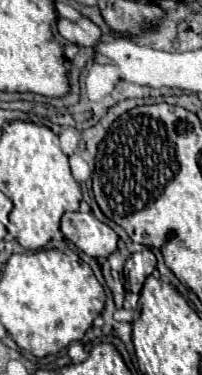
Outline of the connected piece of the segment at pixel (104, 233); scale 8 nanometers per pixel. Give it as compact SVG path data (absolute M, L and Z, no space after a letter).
M64 212L60 230L68 244L92 258L108 258L116 250L118 234L94 214Z

